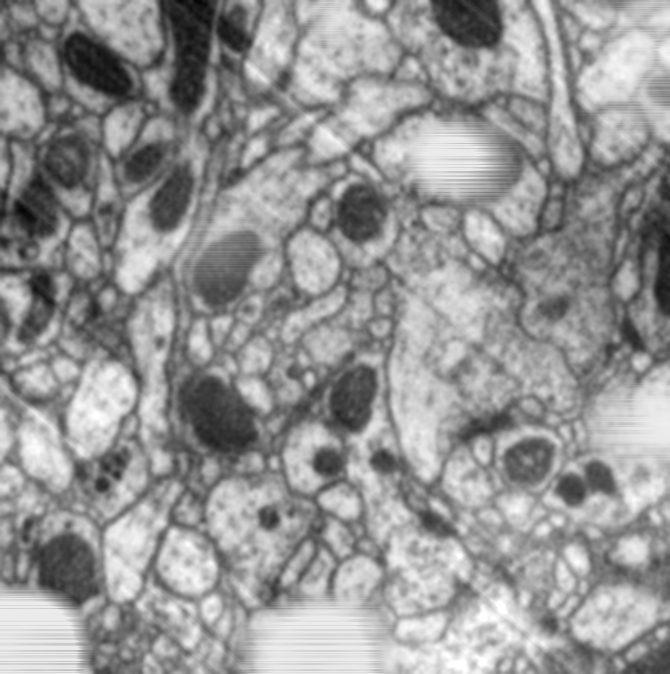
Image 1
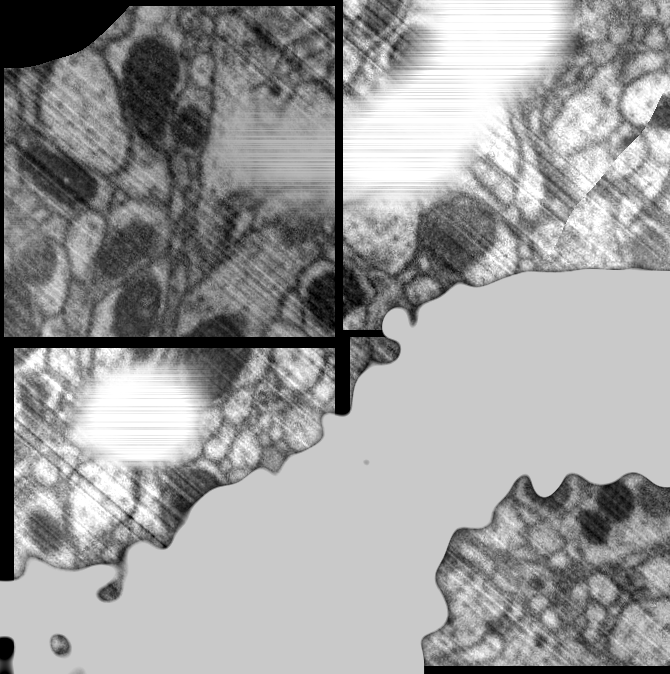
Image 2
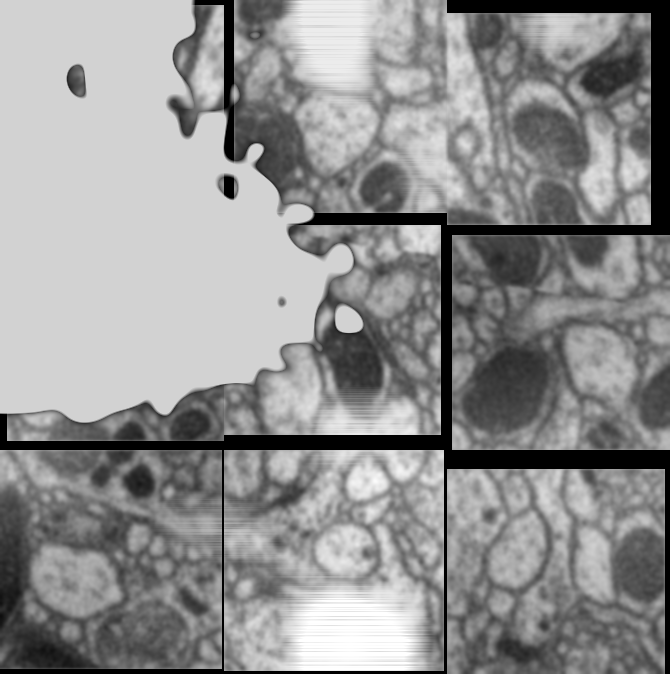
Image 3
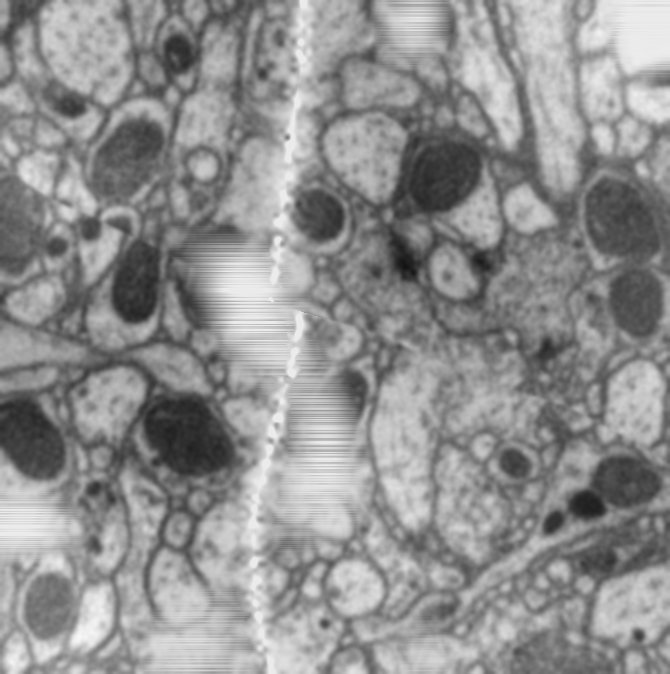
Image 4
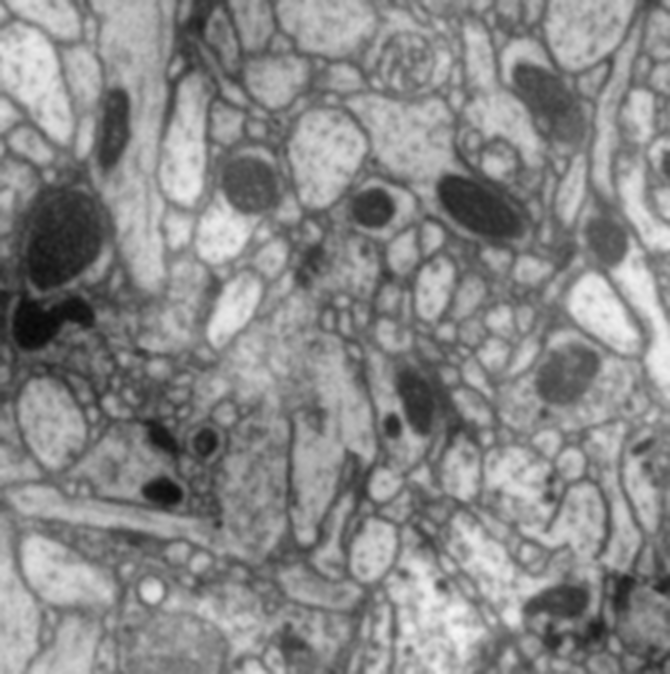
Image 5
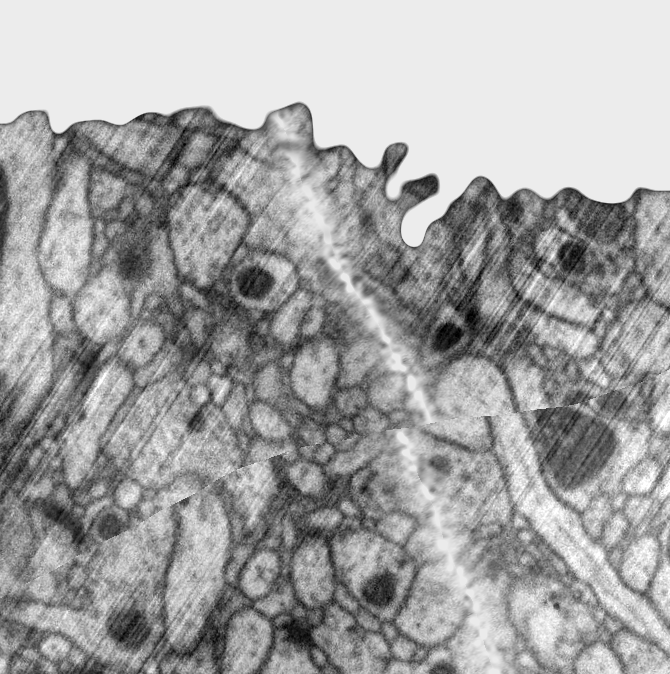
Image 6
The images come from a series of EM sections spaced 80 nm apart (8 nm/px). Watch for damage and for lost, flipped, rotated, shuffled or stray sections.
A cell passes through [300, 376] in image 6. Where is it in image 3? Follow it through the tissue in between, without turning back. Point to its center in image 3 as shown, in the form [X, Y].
[420, 235]

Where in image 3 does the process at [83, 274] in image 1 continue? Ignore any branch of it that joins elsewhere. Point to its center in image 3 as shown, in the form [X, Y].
[638, 211]

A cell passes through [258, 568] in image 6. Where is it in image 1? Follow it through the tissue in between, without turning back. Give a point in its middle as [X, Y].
[341, 500]

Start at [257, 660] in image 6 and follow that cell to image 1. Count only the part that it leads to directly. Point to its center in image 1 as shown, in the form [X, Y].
[356, 578]

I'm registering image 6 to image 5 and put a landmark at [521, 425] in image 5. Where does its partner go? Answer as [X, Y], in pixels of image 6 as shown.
[373, 509]

